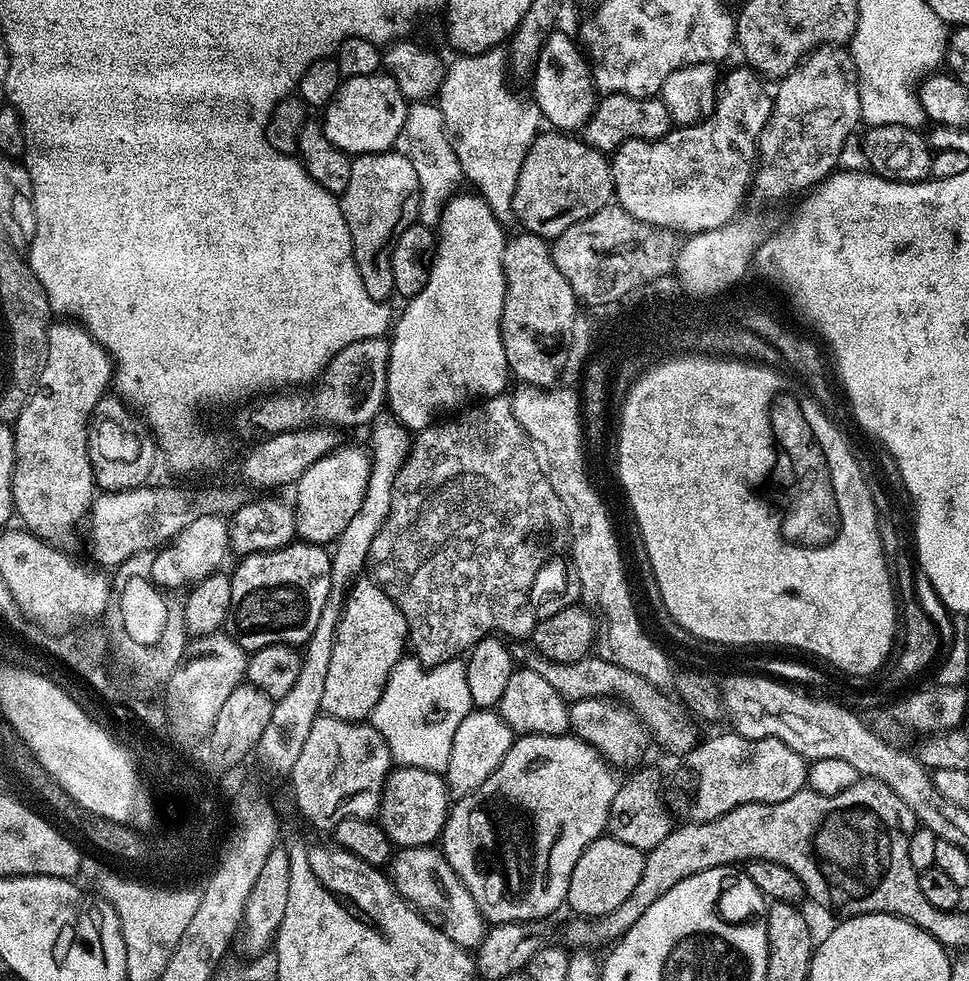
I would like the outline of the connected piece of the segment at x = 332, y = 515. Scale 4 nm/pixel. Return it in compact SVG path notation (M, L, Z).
M337 446L318 458L294 485L297 537L305 544L328 546L335 542L346 530L350 518L358 514L371 473L372 461L365 449L363 452L360 448Z

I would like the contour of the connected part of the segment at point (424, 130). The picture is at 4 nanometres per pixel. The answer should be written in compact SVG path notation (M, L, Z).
M412 102L409 103L406 122L402 122L402 130L394 145L395 151L410 158L410 166L414 166L414 174L418 174L420 187L419 223L435 229L440 222L440 214L449 197L453 195L456 183L462 180L459 160L444 131L443 114L439 103Z

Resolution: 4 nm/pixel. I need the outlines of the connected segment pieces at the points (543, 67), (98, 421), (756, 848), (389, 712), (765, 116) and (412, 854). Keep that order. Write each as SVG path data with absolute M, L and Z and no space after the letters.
M556 31L547 33L544 45L534 59L536 77L532 80L530 95L541 108L543 119L553 129L572 134L583 129L584 123L592 116L598 103L598 89L581 45L566 33Z
M105 394L94 406L91 418L88 419L88 453L92 467L92 479L97 489L105 492L130 491L147 485L158 457L158 445L145 421L139 415L131 412L132 409L119 395Z
M743 804L713 820L687 823L681 828L673 827L644 858L642 876L646 876L646 870L650 870L652 876L660 876L660 888L667 892L674 890L678 882L702 874L702 870L727 868L749 860L776 862L776 828L766 828L764 818L760 818L760 810L754 810L754 804Z
M402 658L394 666L382 690L382 698L378 698L378 706L374 706L370 723L388 743L397 765L447 773L454 734L462 718L474 708L470 686L466 686L464 666L465 661L460 658L431 666L425 666L415 658Z
M739 67L725 76L723 73L716 89L716 108L700 123L677 127L662 140L627 140L615 149L616 153L611 153L614 200L629 215L656 228L671 228L678 234L714 230L737 217L740 203L750 192L754 180L760 135L770 118L774 101L773 89L765 77L753 68Z
M414 846L413 848L401 848L393 855L390 861L390 879L396 891L416 909L423 914L428 921L435 924L441 932L446 934L446 938L453 940L457 946L465 950L475 950L486 935L486 921L484 915L478 910L470 890L458 878L458 874L450 866L450 862L445 858L443 851L436 846Z

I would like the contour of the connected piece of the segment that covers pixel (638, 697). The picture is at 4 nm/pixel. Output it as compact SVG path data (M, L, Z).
M538 651L529 652L529 656L522 660L523 667L534 670L534 674L542 674L542 678L546 678L546 682L550 682L550 686L554 686L564 700L585 700L591 696L618 697L640 717L655 743L657 740L666 751L680 758L687 757L689 750L697 743L698 735L692 729L693 717L671 695L668 697L661 689L646 682L646 678L622 666L614 666L614 662L606 662L595 654L586 655L578 662L554 662Z

